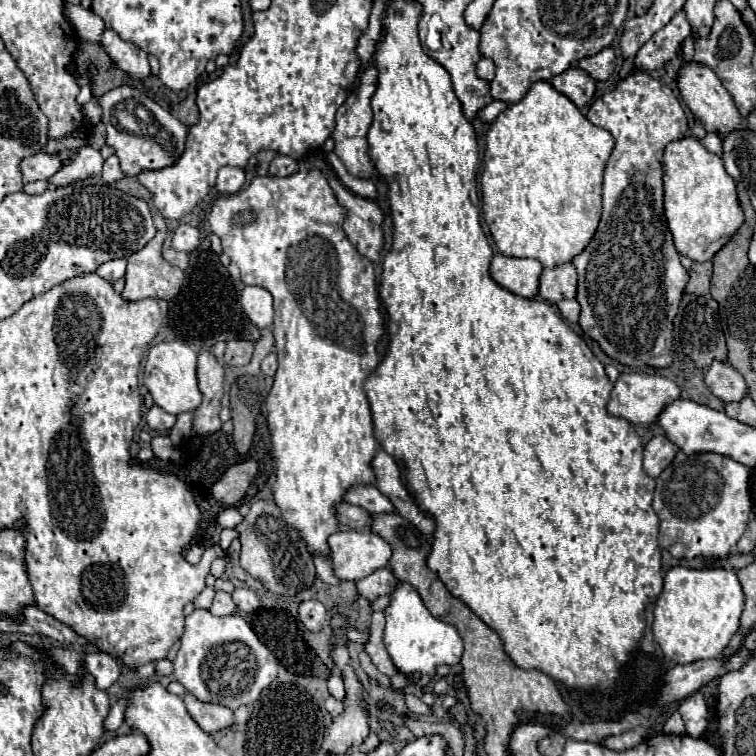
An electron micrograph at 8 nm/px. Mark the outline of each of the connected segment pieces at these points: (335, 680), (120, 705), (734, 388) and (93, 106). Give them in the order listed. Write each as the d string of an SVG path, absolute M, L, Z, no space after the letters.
M331 676L329 678L329 694L335 698L335 700L345 700L345 686L343 686L343 680L339 676Z
M126 698L120 699L110 709L110 712L105 719L104 728L106 731L116 731L123 723L123 713L127 706L128 700Z
M715 360L705 372L705 384L723 402L737 402L747 394L747 384L743 376L727 362Z
M91 100L91 102L85 104L83 114L85 114L85 118L87 118L91 124L99 124L99 120L101 120L101 110L99 110L99 104L97 104L95 100Z

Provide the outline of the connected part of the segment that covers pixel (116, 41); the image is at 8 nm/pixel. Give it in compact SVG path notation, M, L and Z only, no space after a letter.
M105 30L103 46L105 46L105 52L111 56L111 60L121 70L129 72L133 78L143 80L149 76L147 54L139 46L121 40L121 36L115 30Z

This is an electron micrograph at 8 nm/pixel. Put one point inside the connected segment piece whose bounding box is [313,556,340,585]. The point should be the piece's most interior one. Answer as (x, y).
(324, 570)

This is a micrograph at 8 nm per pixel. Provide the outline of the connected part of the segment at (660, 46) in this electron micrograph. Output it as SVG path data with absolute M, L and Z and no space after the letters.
M681 8L669 24L665 24L641 50L635 54L635 66L639 70L655 70L671 60L677 52L681 42L691 34L691 26L685 18L685 10Z

